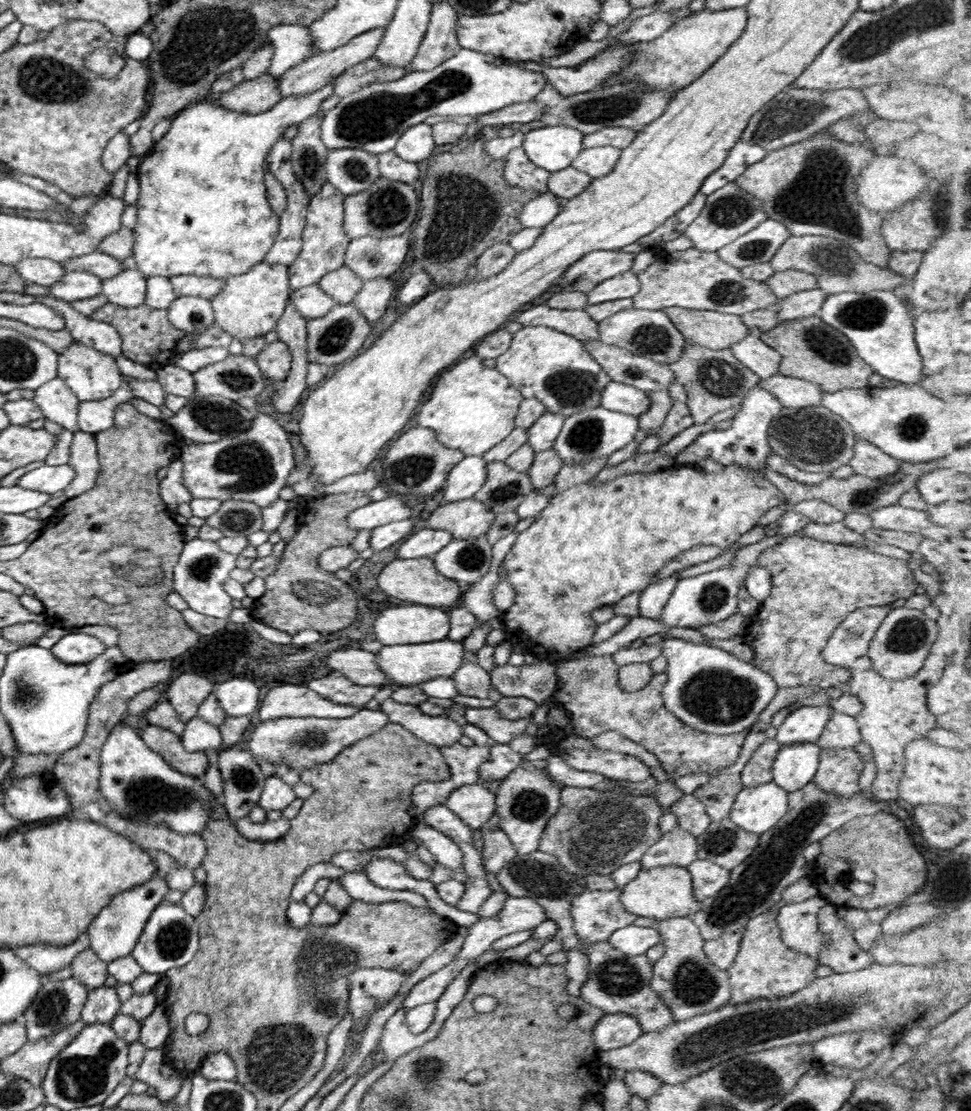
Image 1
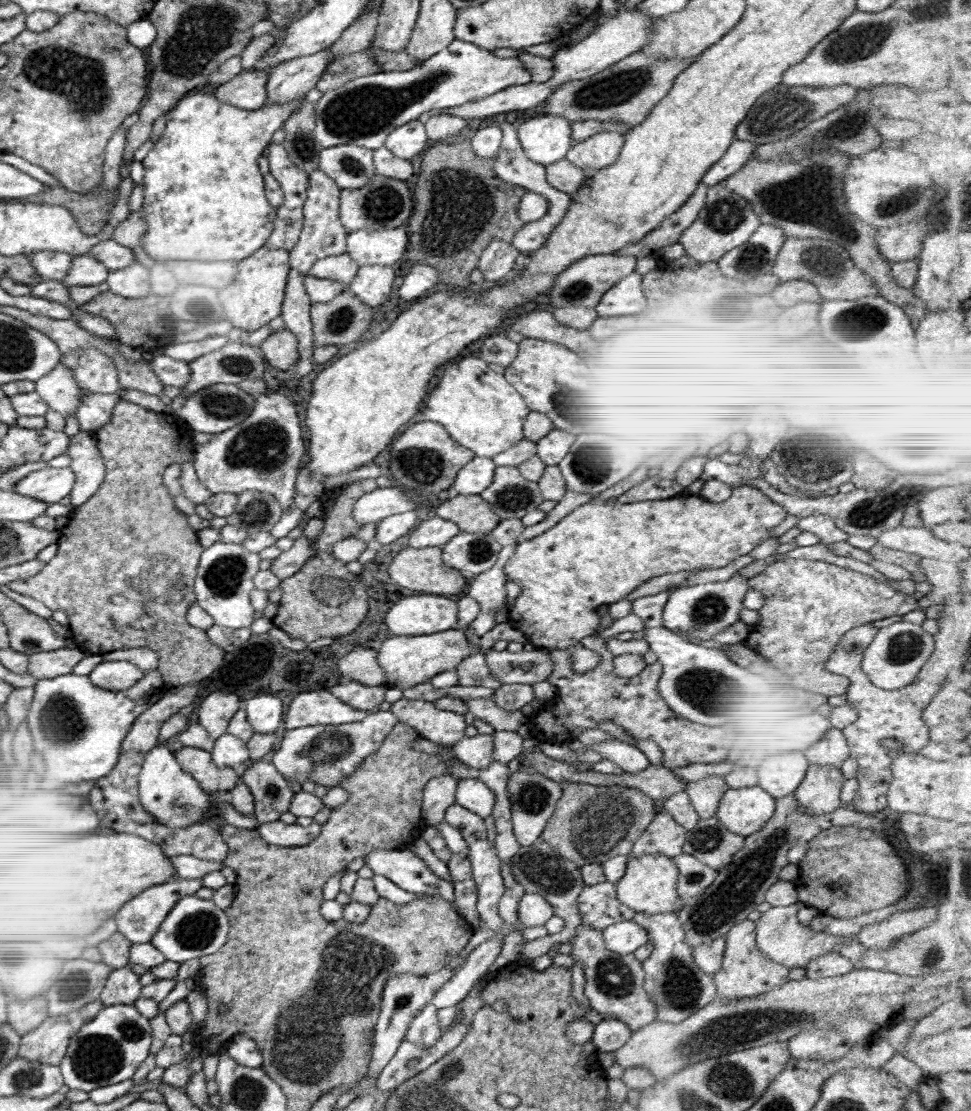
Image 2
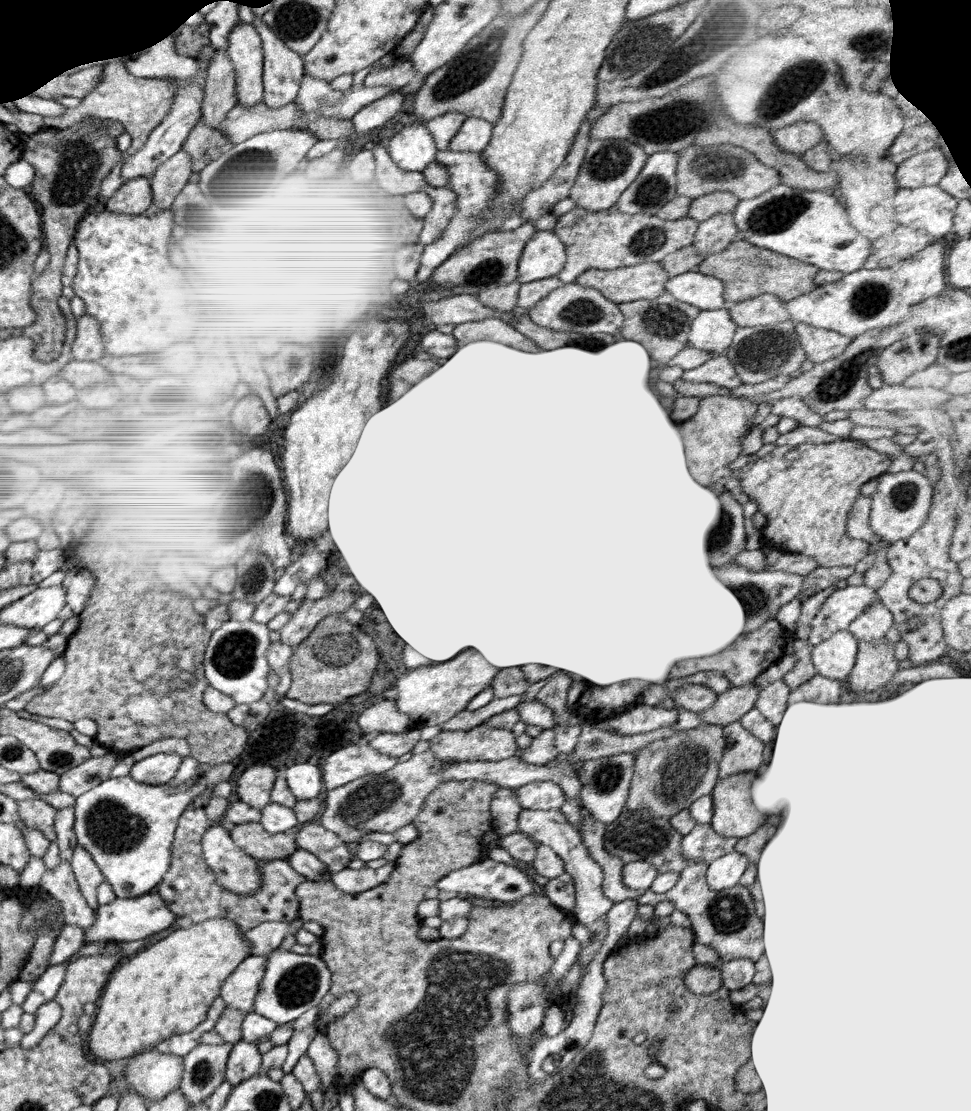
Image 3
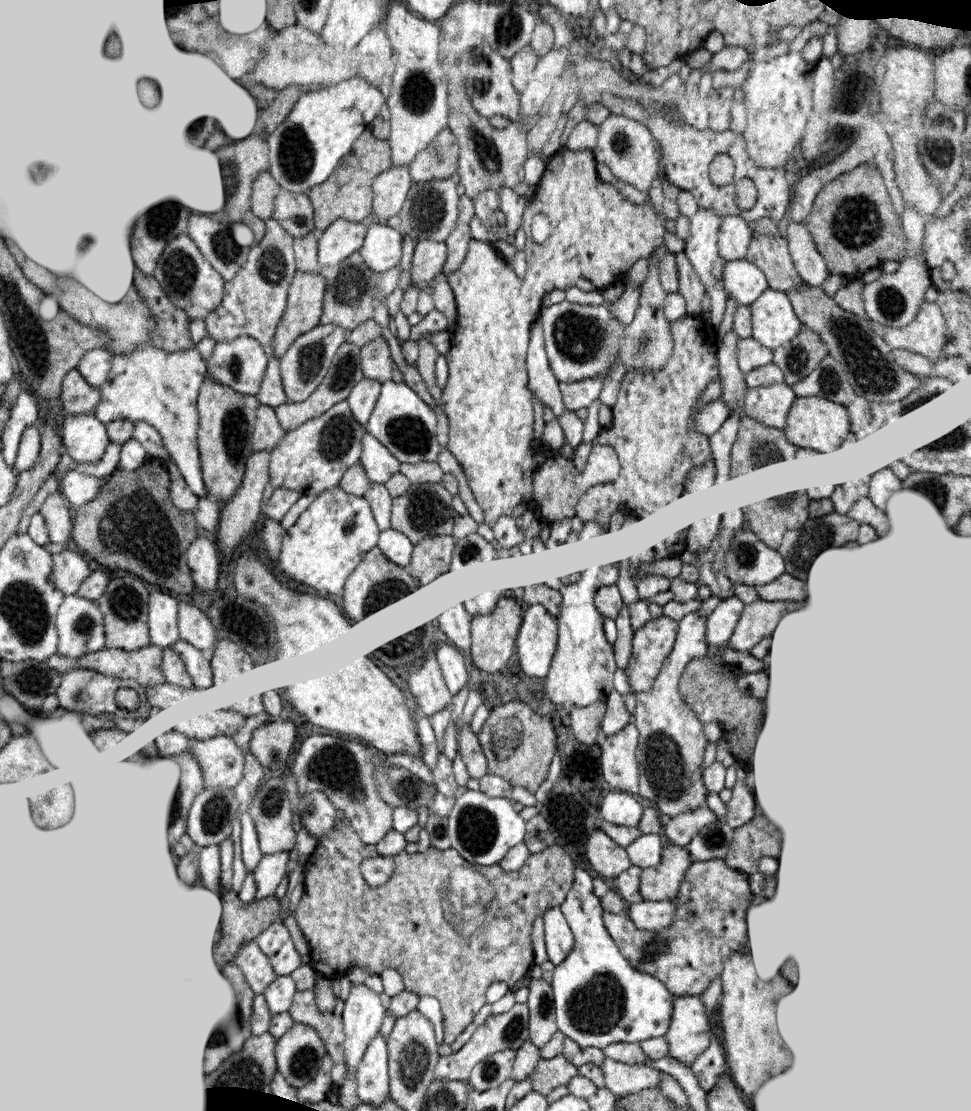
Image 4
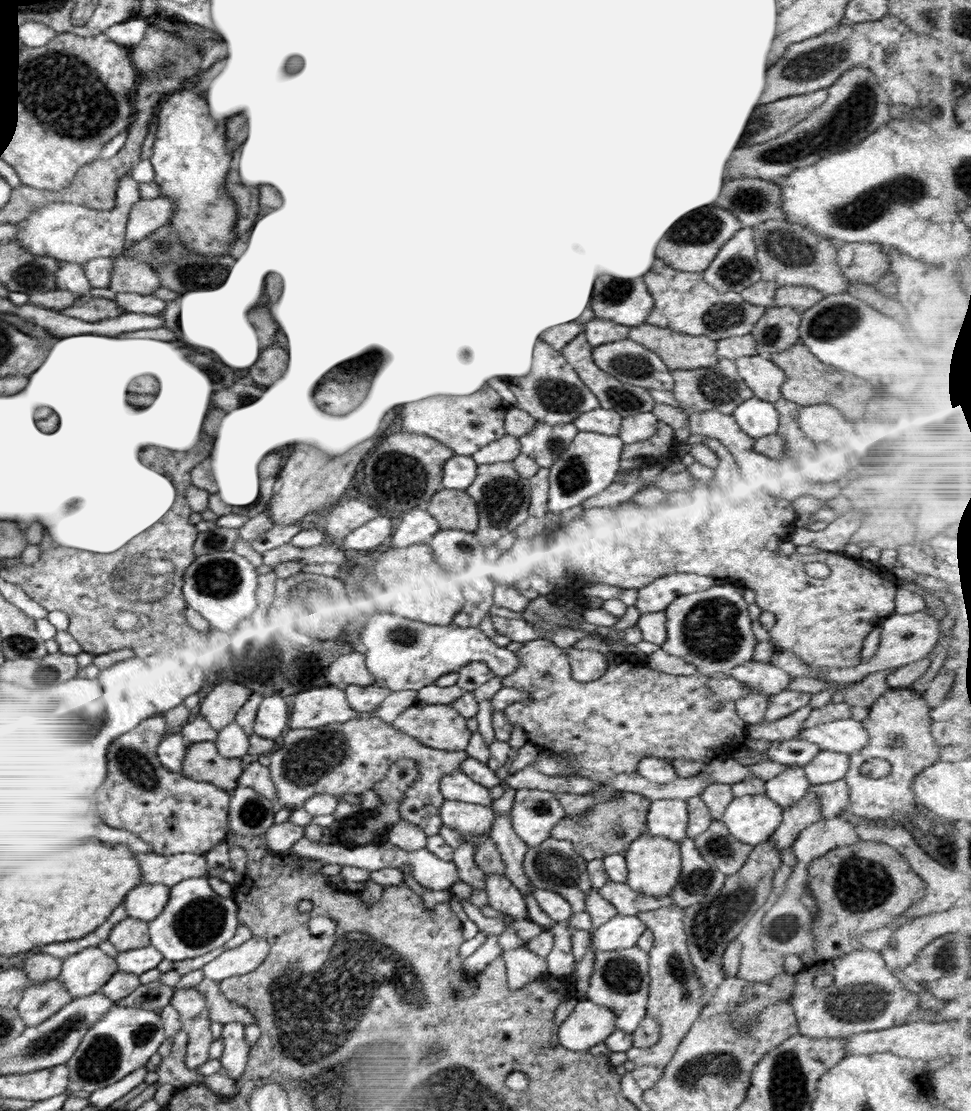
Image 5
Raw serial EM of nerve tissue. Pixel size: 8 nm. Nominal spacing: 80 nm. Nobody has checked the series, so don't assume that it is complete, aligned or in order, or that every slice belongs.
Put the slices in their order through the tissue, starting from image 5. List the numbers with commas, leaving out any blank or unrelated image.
5, 4, 3, 2, 1

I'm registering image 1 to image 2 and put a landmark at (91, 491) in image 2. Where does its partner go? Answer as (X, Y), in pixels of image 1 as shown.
(80, 486)

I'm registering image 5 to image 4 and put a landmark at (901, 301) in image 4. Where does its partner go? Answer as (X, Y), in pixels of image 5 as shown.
(787, 938)

